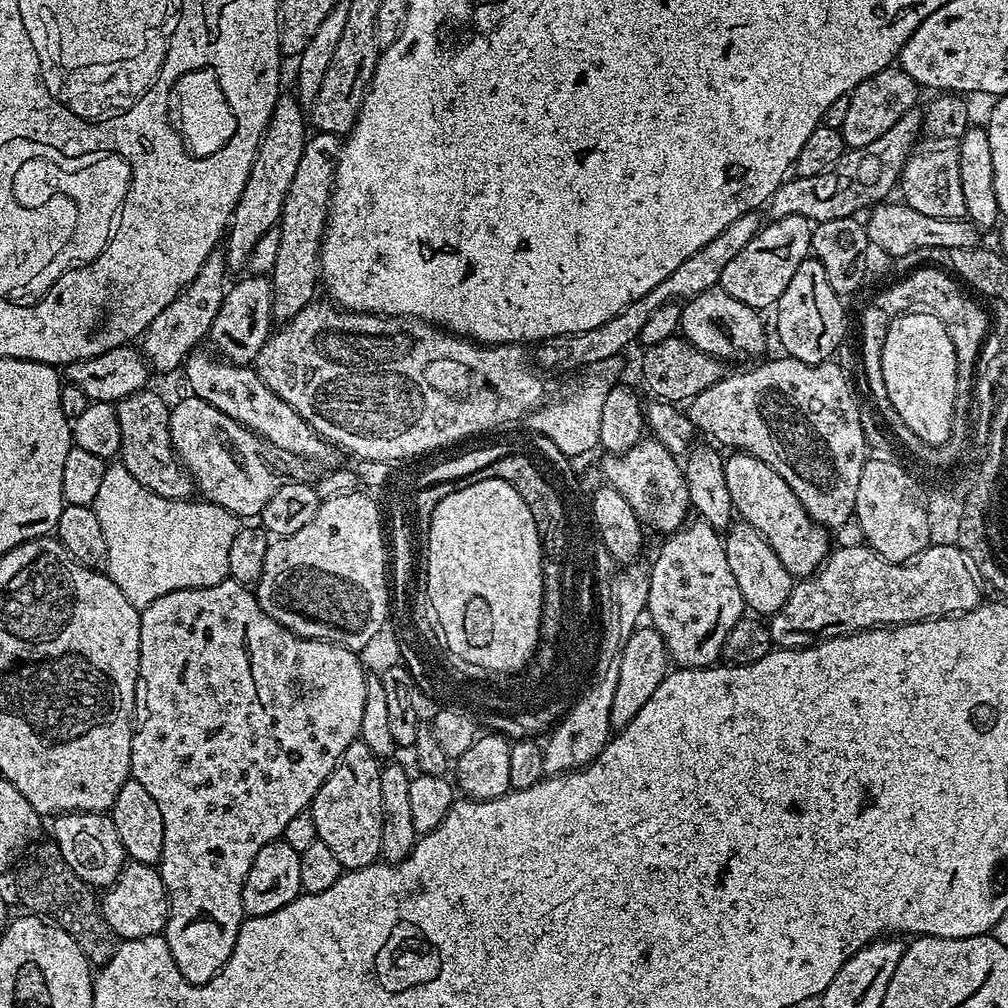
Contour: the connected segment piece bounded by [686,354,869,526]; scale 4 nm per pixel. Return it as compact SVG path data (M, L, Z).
M780 354L777 360L768 360L749 372L725 375L717 384L693 397L686 411L693 429L700 431L701 428L706 435L713 436L708 437L713 441L721 440L716 441L721 445L733 444L733 449L746 451L751 456L780 456L784 452L784 444L780 440L788 440L788 452L792 455L792 489L816 523L836 526L855 513L858 478L862 478L862 466L869 459L869 451L864 437L864 416L856 401L856 392L836 362L807 364L793 356Z

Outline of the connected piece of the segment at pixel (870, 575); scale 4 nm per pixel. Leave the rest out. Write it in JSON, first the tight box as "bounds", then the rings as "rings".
{"bounds":[770,543,982,648],"rings":[[[929,543],[907,564],[891,564],[874,549],[865,545],[844,549],[837,547],[821,564],[815,576],[797,579],[790,598],[770,618],[771,643],[782,648],[806,648],[835,636],[851,636],[867,628],[883,628],[897,624],[913,624],[919,620],[935,620],[941,616],[959,616],[980,607],[982,595],[975,574],[966,564],[962,549],[956,545]]]}

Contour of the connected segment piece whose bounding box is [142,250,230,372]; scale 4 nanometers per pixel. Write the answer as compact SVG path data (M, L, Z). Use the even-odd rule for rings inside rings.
M223 251L212 252L210 258L206 258L202 264L200 273L191 277L184 289L179 289L174 302L170 302L166 310L156 313L142 337L142 355L155 371L156 368L160 372L172 372L175 368L177 371L184 359L191 352L197 351L199 344L196 343L209 335L211 324L223 306L226 289L230 284L228 275L230 269Z

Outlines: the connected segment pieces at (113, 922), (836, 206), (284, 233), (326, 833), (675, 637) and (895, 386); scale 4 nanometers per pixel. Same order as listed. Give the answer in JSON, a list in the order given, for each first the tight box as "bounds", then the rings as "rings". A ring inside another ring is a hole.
[{"bounds":[98,863,168,941],"rings":[[[125,863],[119,878],[108,885],[98,903],[110,930],[121,941],[159,936],[168,925],[168,892],[159,871],[151,864]]]},{"bounds":[766,107,923,224],"rings":[[[919,107],[911,108],[894,122],[894,126],[890,126],[890,130],[886,130],[886,134],[882,134],[882,138],[870,142],[870,146],[848,148],[830,171],[817,176],[793,175],[785,179],[772,196],[766,212],[772,220],[781,220],[783,216],[804,216],[810,222],[821,224],[834,218],[856,216],[860,211],[863,213],[887,201],[891,197],[888,195],[899,185],[900,171],[914,150],[912,143],[922,136],[923,122],[923,111]]]},{"bounds":[270,132,341,321],"rings":[[[316,132],[305,139],[302,158],[298,162],[298,170],[290,182],[290,190],[286,190],[286,202],[282,206],[278,225],[281,238],[279,239],[278,256],[270,273],[273,288],[273,321],[292,320],[294,314],[298,314],[298,310],[302,310],[317,299],[316,288],[318,292],[318,281],[321,279],[320,242],[324,239],[324,227],[328,221],[328,207],[332,204],[332,186],[336,182],[336,161],[340,155],[341,147],[341,137],[334,134]]]},{"bounds":[310,738,382,869],"rings":[[[358,738],[342,754],[330,778],[322,782],[318,794],[312,799],[310,811],[314,826],[318,826],[316,839],[326,842],[338,857],[341,869],[365,868],[381,859],[382,846],[382,764],[376,755]]]},{"bounds":[646,518,746,668],"rings":[[[692,518],[684,527],[667,533],[665,540],[668,541],[661,546],[656,561],[650,564],[650,590],[646,612],[649,617],[652,615],[651,627],[662,638],[669,661],[673,665],[681,668],[707,668],[721,659],[727,635],[745,615],[746,605],[738,590],[738,582],[734,582],[734,574],[730,574],[730,566],[726,563],[726,550],[721,533],[716,532],[714,526],[710,526],[705,520]]]},{"bounds":[882,312,956,444],"rings":[[[905,312],[892,318],[882,349],[882,378],[893,410],[909,432],[923,443],[944,444],[951,436],[954,406],[956,355],[946,326],[929,312]]]}]

